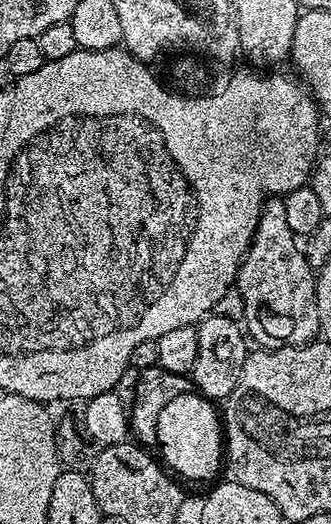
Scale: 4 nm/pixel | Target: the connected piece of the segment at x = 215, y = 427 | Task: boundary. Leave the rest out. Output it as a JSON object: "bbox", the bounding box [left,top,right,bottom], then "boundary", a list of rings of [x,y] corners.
{"bbox":[156,390,223,481],"boundary":[[[193,390],[179,394],[163,407],[156,447],[161,448],[160,459],[164,467],[170,473],[178,472],[182,481],[212,481],[212,476],[220,470],[221,464],[223,468],[223,420],[218,409],[216,412],[213,408],[216,408],[214,401],[205,399]]]}

